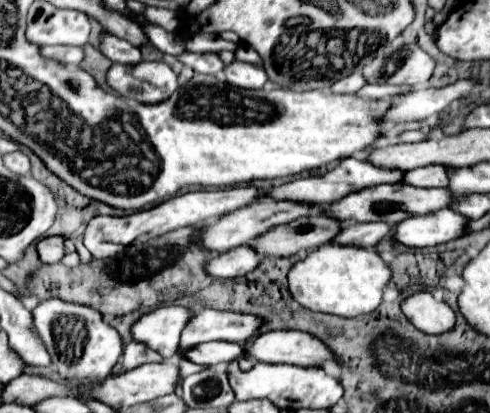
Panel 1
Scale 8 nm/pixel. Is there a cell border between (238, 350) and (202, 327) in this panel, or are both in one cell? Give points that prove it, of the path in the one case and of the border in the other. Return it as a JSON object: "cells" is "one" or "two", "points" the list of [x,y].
{"cells":"two","points":[[179,348],[183,349],[183,351],[187,351],[192,349],[192,347],[196,346],[198,343],[205,343],[208,341],[229,341],[243,344]]}

